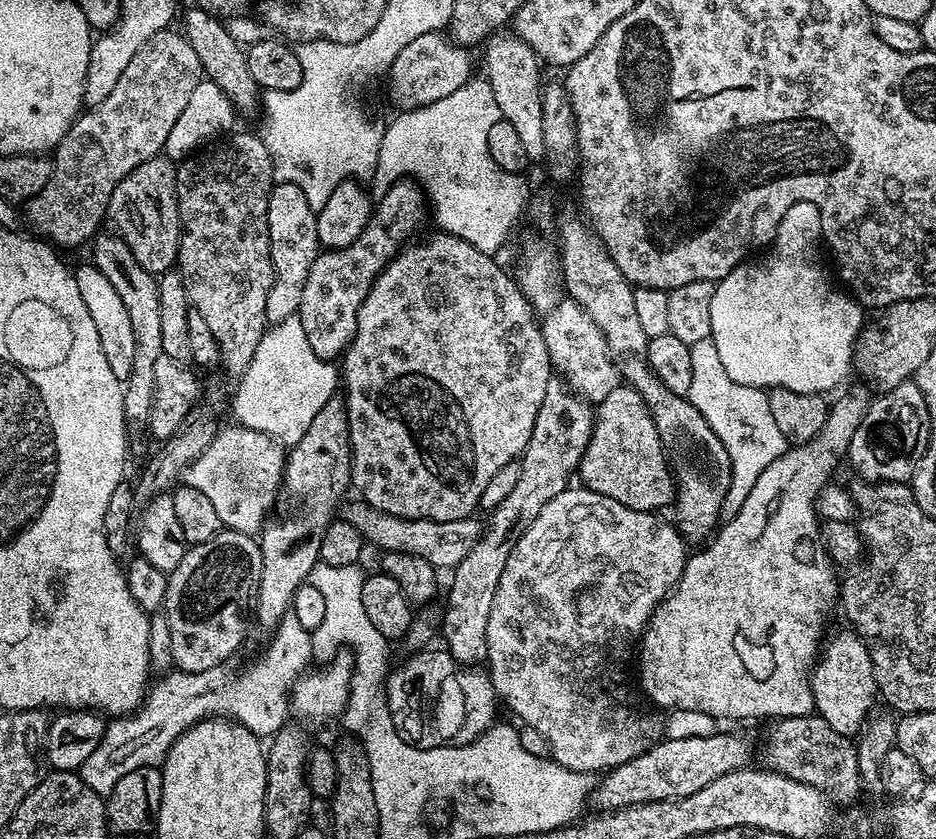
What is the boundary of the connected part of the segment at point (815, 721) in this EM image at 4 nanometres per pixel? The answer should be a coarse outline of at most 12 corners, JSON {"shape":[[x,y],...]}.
{"shape":[[785,716],[758,760],[837,805],[862,796],[856,744],[821,716]]}

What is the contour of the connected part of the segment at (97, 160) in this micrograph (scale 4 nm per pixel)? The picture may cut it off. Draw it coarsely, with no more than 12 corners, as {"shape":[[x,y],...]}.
{"shape":[[149,38],[54,149],[26,224],[87,245],[114,186],[163,153],[205,75]]}

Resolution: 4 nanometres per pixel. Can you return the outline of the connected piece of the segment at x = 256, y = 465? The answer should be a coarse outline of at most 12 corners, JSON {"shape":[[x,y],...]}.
{"shape":[[221,427],[184,472],[227,531],[256,536],[281,495],[286,452]]}

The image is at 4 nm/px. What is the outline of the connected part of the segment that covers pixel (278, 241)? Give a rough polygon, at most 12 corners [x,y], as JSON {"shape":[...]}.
{"shape":[[273,183],[266,210],[274,282],[269,325],[300,311],[321,249],[298,186]]}

